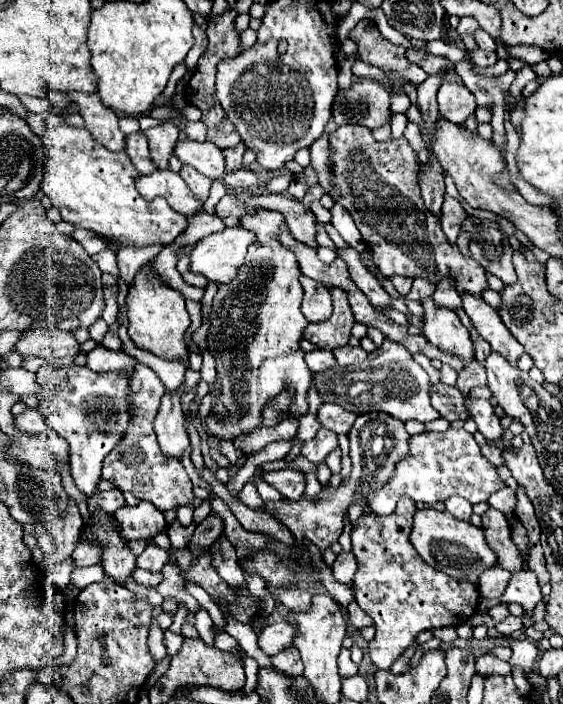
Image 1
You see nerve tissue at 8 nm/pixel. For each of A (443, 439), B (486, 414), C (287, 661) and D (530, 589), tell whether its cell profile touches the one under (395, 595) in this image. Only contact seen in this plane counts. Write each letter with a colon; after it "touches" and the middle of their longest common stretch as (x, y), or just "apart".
A: touches (395, 506)
B: apart
C: apart
D: touches (478, 604)

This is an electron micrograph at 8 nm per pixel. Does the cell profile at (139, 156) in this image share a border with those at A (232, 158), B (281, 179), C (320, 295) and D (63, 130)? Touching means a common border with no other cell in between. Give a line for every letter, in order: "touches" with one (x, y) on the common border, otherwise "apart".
A: apart
B: apart
C: apart
D: touches (131, 162)

